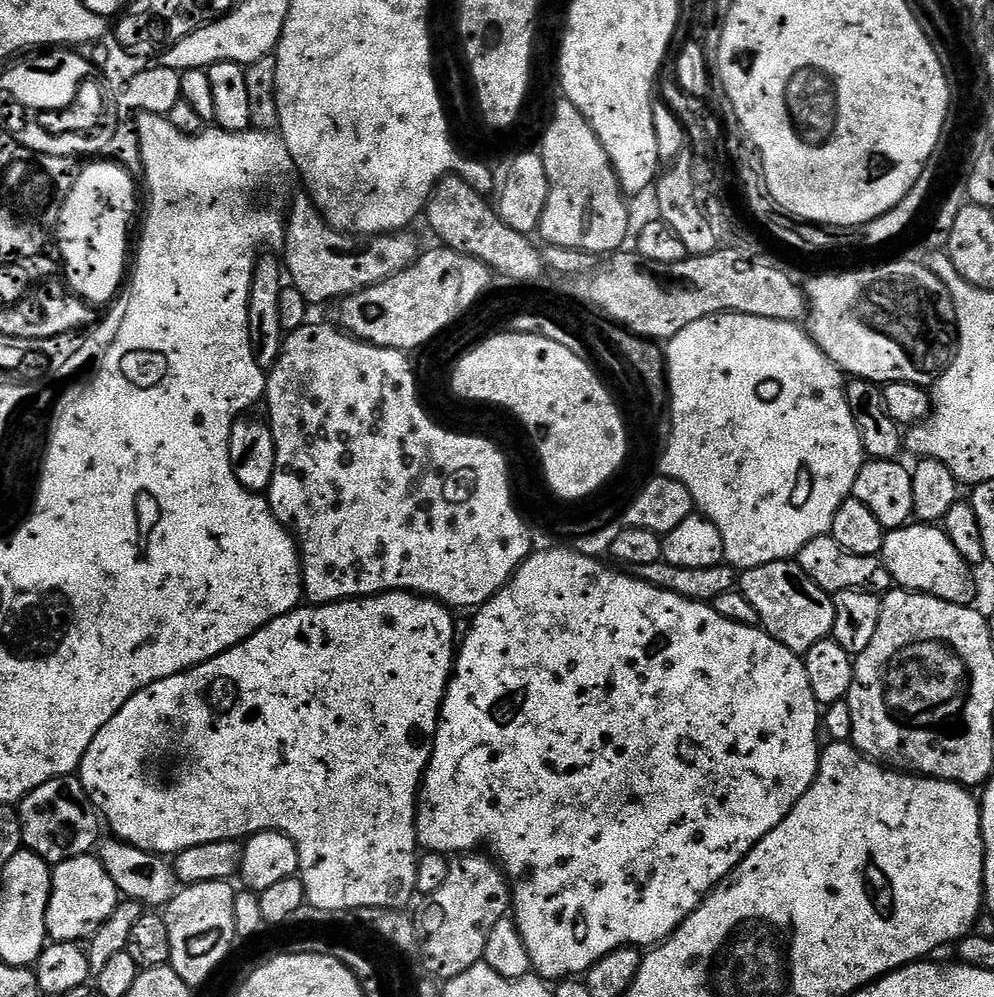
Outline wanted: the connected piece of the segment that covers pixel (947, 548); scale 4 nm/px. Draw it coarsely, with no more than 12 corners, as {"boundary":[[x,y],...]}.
{"boundary":[[889,529],[879,557],[897,587],[973,607],[978,584],[949,536]]}

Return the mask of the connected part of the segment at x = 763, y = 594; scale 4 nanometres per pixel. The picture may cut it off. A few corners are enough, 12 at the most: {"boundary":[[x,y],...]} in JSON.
{"boundary":[[795,559],[743,569],[759,627],[803,654],[834,599]]}

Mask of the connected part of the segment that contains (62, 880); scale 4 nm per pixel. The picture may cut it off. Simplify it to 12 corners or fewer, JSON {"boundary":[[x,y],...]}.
{"boundary":[[95,855],[52,868],[46,930],[91,941],[122,897]]}

